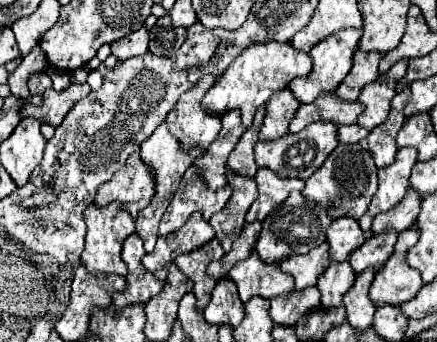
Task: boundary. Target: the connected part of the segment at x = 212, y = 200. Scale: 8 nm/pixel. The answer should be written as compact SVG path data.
M191 166L183 174L173 200L163 214L159 234L167 236L169 232L175 232L177 228L181 228L187 222L189 214L193 214L195 210L199 210L203 214L203 218L209 220L213 214L217 214L227 204L229 196L231 196L229 184L223 186L221 190L213 192L203 184L195 166Z

